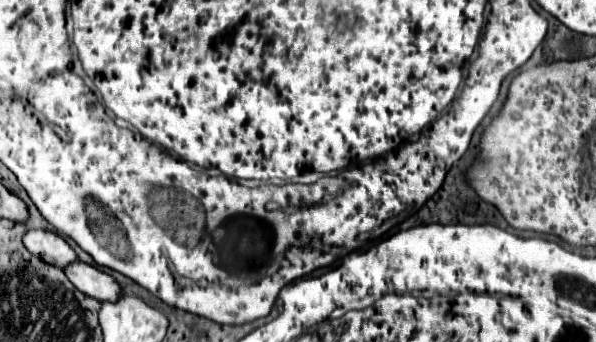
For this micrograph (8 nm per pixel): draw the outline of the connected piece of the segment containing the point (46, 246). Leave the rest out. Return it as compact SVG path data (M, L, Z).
M27 230L27 234L23 236L23 244L33 256L39 256L41 260L61 270L71 262L77 262L77 254L73 252L73 248L55 232Z

